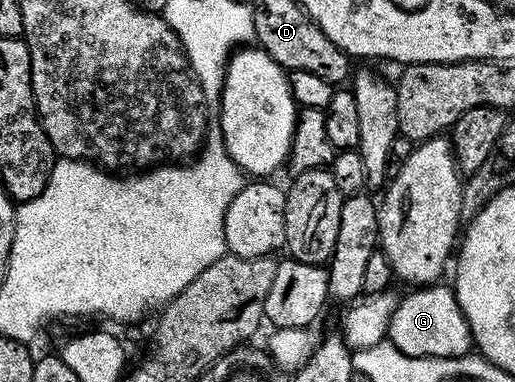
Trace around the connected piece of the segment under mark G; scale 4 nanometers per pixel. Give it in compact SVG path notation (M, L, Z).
M436 282L430 286L419 286L408 296L402 295L399 304L393 310L389 319L386 339L401 354L413 358L425 358L426 356L463 356L472 351L473 341L469 322L461 310L461 306L455 297L454 287Z

